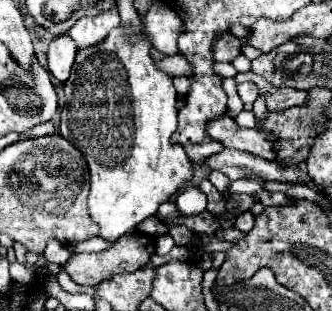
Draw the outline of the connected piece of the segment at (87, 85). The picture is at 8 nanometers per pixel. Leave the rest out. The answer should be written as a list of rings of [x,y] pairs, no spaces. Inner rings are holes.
[[[115,28],[109,38],[99,44],[99,46],[93,46],[93,48],[87,48],[87,50],[79,50],[77,54],[77,60],[75,60],[75,66],[71,70],[71,76],[69,80],[65,82],[65,98],[67,98],[67,106],[63,106],[61,110],[61,136],[69,142],[73,142],[73,146],[77,146],[77,150],[83,152],[87,164],[89,164],[89,172],[91,172],[91,194],[89,194],[89,214],[91,218],[101,226],[101,238],[109,240],[109,242],[117,242],[123,234],[127,234],[129,230],[135,230],[145,218],[151,218],[157,214],[157,208],[159,204],[167,202],[179,188],[185,186],[187,180],[191,180],[193,176],[193,164],[187,160],[185,152],[181,146],[173,146],[171,144],[171,134],[177,130],[177,92],[173,88],[173,80],[169,74],[161,72],[155,68],[155,62],[149,54],[149,48],[151,48],[151,42],[147,40],[145,34],[123,34],[123,28]],[[127,38],[133,38],[135,44],[127,44]]]

